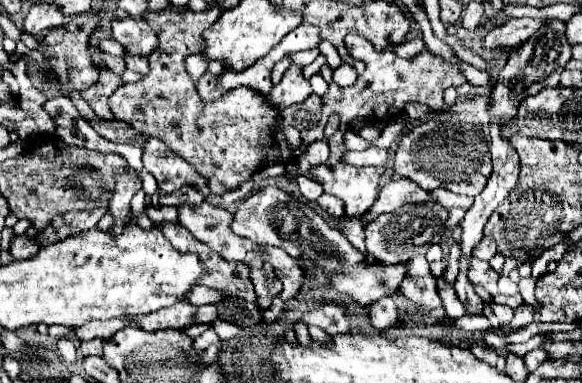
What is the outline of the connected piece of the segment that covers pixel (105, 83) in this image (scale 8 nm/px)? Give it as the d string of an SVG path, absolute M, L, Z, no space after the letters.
M103 67L103 71L99 73L99 79L95 81L95 85L91 85L89 89L83 89L81 95L83 95L83 99L87 99L87 101L93 99L93 97L101 97L101 95L109 97L111 93L115 93L115 87L119 87L119 83L123 83L121 75L117 75L115 71Z

